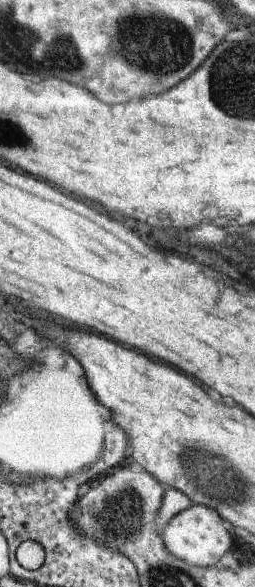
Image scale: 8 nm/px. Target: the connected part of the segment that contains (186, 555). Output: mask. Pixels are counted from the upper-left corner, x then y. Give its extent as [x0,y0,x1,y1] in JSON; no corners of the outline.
[161,504,231,569]

